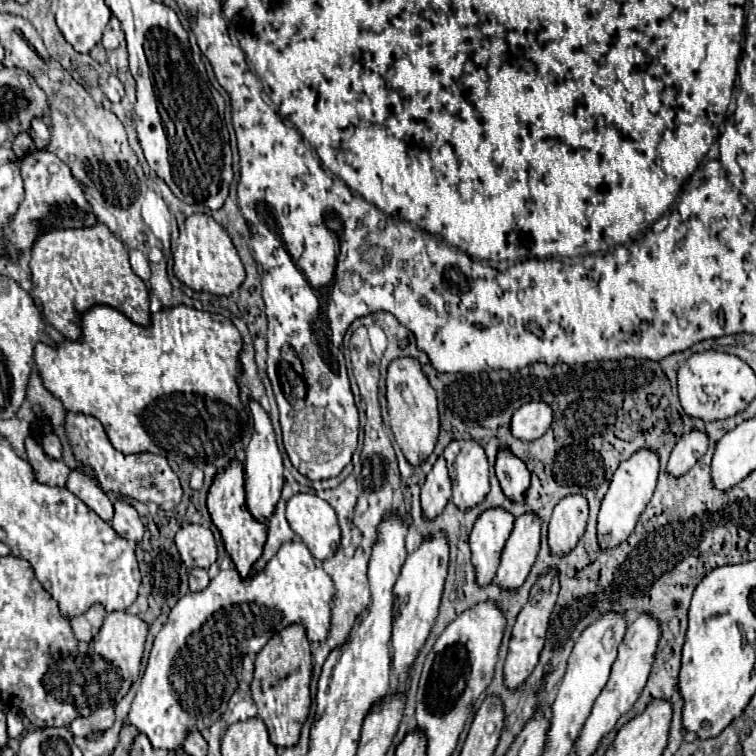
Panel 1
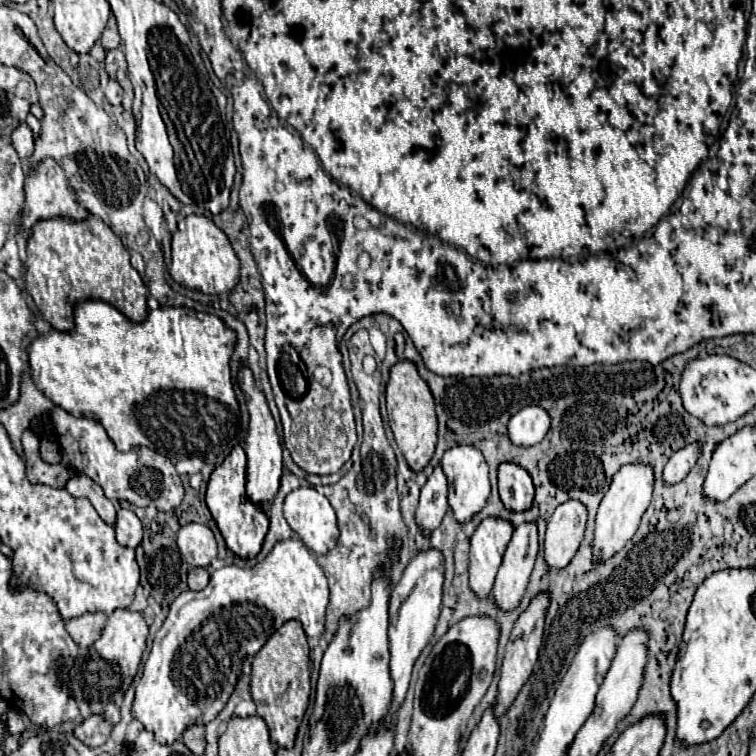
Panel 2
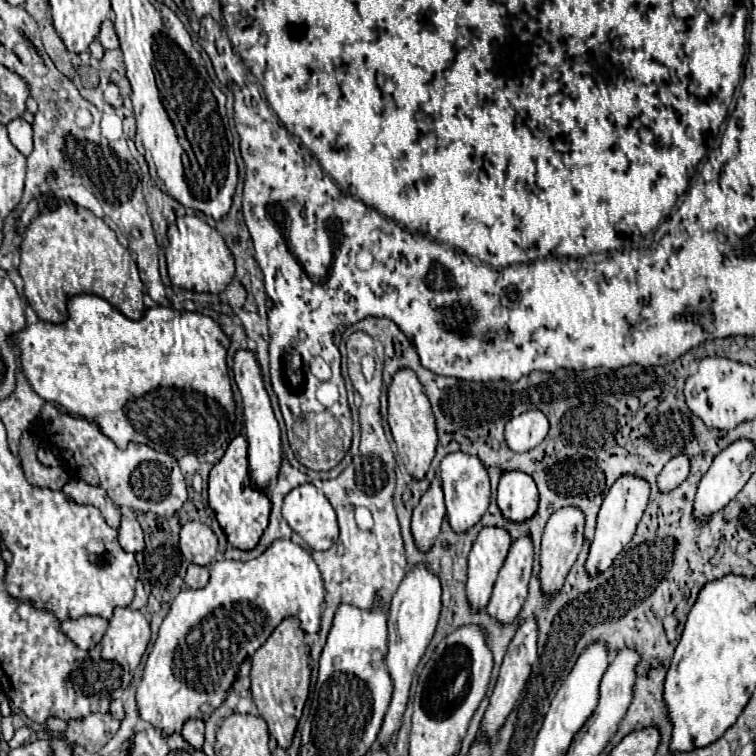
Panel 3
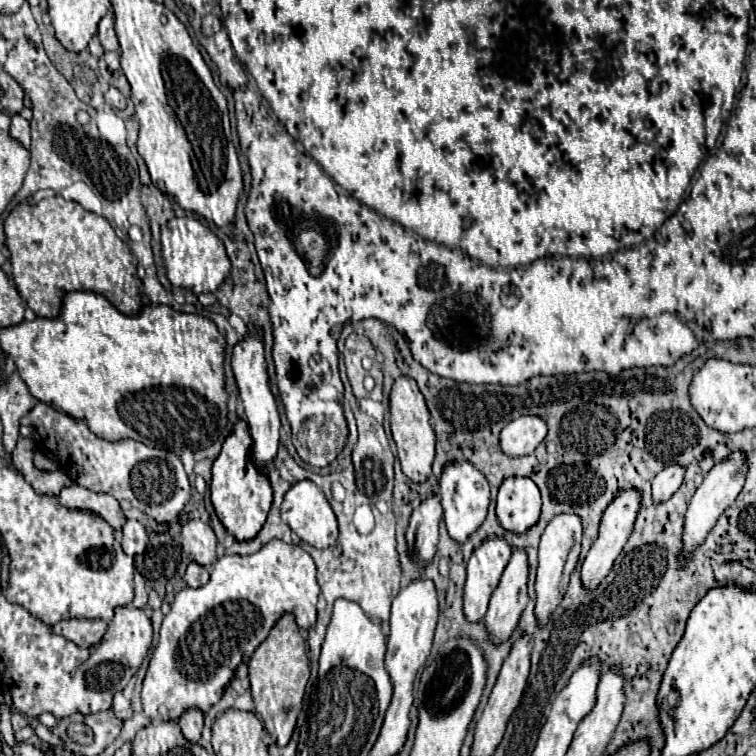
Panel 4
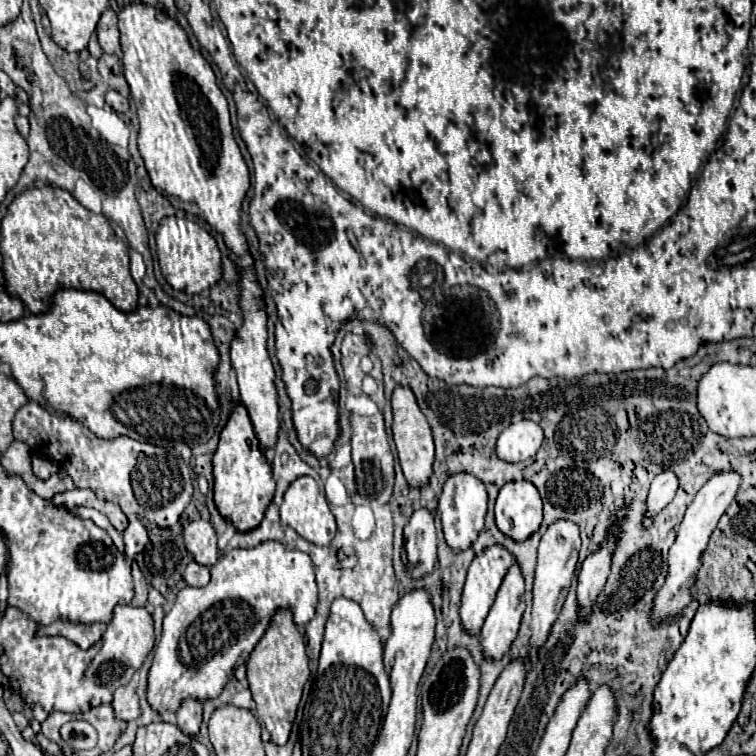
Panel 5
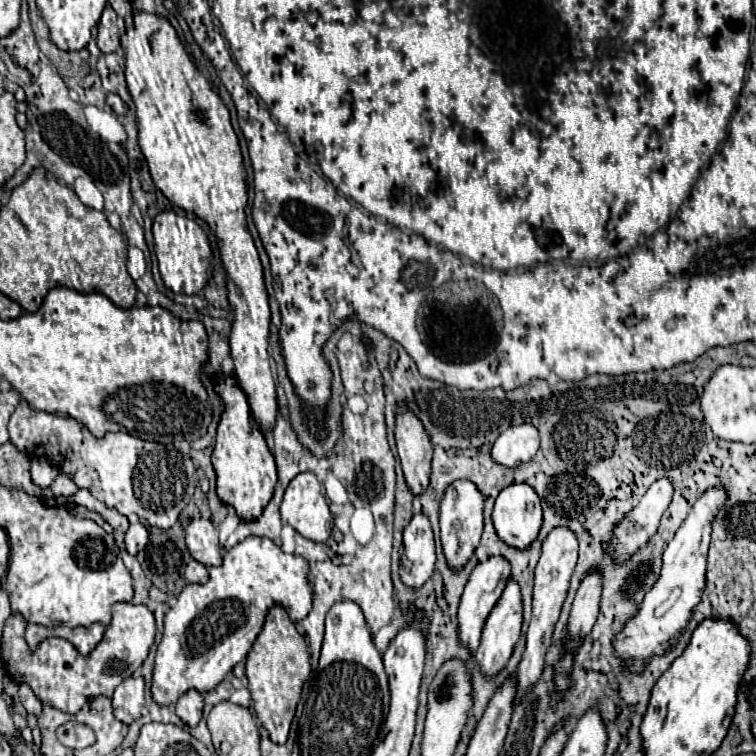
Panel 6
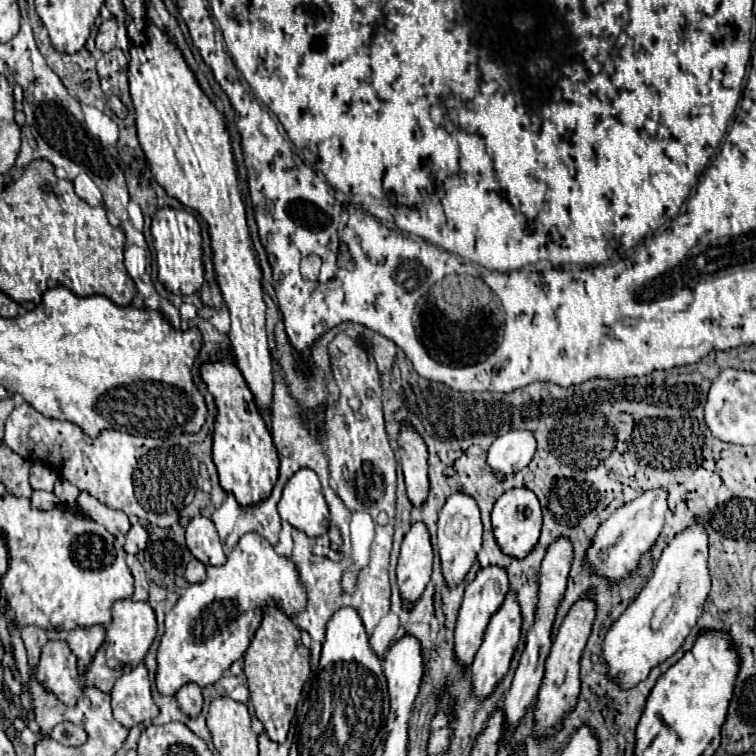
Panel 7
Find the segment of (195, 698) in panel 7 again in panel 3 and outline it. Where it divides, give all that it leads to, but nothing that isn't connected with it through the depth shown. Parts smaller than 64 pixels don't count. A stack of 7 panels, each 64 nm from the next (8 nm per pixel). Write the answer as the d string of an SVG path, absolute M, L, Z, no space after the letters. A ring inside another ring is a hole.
M188 720L182 728L182 738L196 750L202 750L204 744L204 722L202 720Z

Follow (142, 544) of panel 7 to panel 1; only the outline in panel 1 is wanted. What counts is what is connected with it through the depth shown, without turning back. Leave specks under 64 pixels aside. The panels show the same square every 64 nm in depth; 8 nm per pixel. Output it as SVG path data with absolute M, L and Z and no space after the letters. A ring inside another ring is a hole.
M118 498L114 502L112 528L116 530L118 536L124 536L126 540L132 540L132 542L140 542L144 536L144 524L142 524L136 508L122 498Z

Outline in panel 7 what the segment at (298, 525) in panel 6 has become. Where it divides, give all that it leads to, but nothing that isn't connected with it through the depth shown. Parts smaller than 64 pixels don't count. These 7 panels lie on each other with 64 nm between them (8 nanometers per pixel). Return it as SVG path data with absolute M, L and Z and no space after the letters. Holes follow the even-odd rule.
M302 468L284 486L280 504L280 518L310 538L318 538L328 530L330 514L322 496L322 486L314 470Z

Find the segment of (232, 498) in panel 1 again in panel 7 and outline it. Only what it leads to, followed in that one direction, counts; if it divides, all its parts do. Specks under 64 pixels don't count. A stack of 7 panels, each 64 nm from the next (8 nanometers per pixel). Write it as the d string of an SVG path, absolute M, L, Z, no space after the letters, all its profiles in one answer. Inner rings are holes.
M232 360L204 364L200 368L200 374L218 406L212 458L218 468L220 486L224 492L232 494L242 508L260 504L270 496L274 482L278 480L278 454L264 418L254 404L250 388L246 386L240 370Z

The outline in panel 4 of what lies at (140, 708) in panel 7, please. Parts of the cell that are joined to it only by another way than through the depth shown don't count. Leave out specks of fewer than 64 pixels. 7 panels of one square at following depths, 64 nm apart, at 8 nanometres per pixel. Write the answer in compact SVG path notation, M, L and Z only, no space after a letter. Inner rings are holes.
M120 692L114 696L114 704L112 704L112 712L120 718L120 720L126 720L132 716L132 708L130 708L130 700Z

